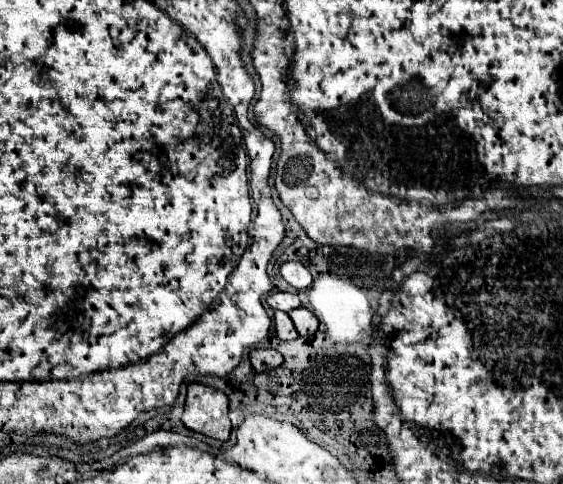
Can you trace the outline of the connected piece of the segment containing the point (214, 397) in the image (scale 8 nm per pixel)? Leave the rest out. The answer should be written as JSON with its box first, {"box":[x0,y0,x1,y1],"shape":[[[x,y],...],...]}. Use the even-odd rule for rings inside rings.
{"box":[181,383,231,441],"shape":[[[191,383],[187,387],[185,411],[181,421],[191,431],[203,433],[219,441],[227,441],[231,433],[227,407],[229,399],[225,393],[201,383]]]}

